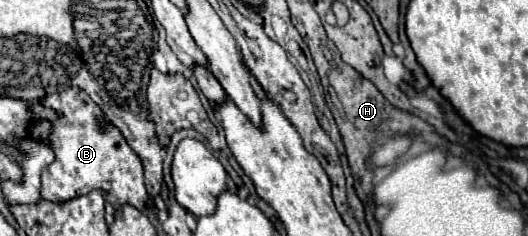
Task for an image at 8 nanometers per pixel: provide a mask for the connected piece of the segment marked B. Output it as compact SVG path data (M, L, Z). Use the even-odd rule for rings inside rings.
M68 88L64 92L44 96L40 104L62 114L62 118L54 122L54 130L50 134L50 146L56 152L56 162L42 172L42 198L50 202L68 202L92 190L106 190L114 208L132 204L134 208L144 210L148 192L144 186L142 162L116 126L108 126L104 132L100 130L98 116L102 110L96 102L82 88Z

